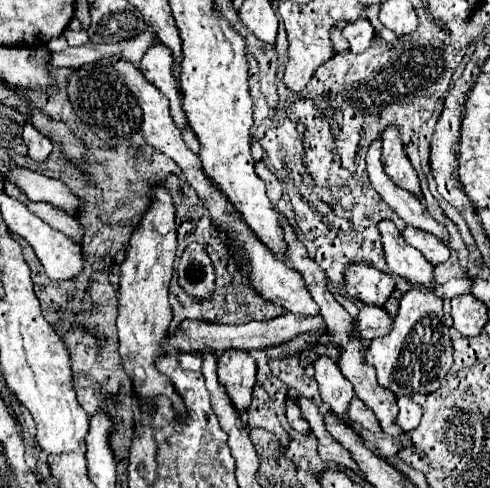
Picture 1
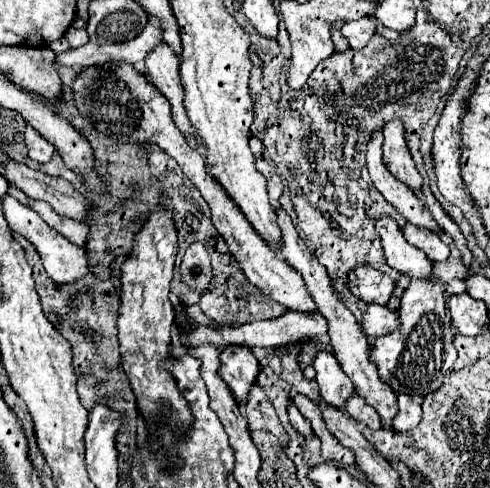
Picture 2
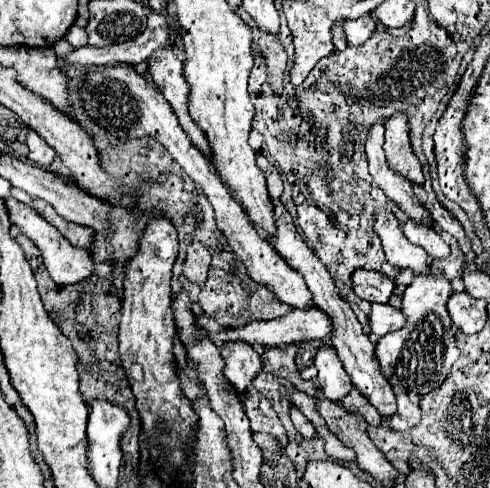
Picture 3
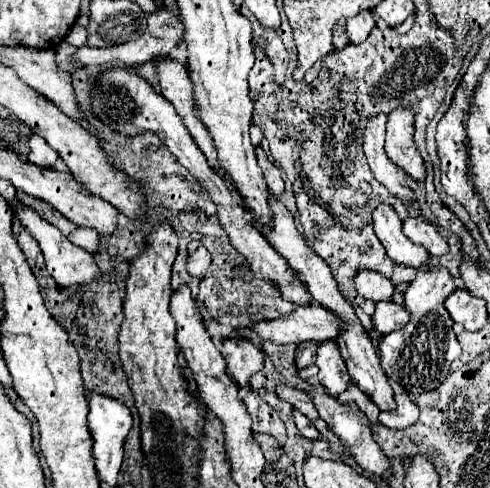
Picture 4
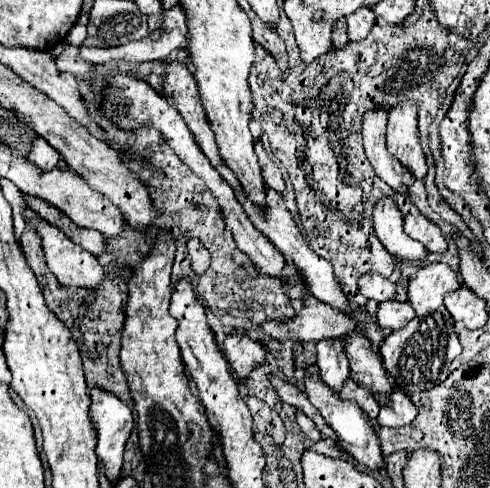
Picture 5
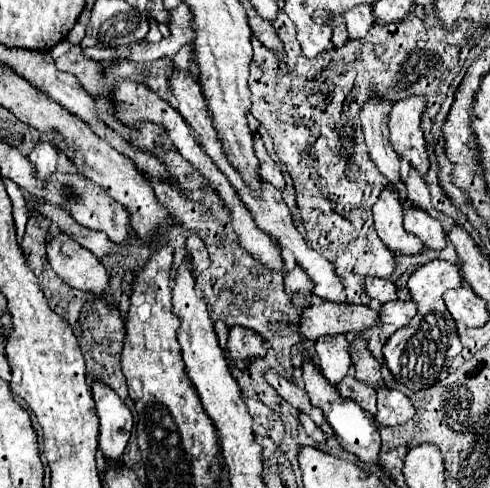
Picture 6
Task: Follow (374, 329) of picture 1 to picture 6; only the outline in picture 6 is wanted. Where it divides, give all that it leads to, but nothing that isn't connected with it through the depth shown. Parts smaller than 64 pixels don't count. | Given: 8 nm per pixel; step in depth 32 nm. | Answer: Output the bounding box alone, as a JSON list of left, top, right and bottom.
[380,300,416,328]

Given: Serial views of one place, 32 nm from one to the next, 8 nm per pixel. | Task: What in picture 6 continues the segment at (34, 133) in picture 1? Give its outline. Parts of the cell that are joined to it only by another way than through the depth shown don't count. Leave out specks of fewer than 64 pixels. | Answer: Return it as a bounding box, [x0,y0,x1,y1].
[28,140,58,176]

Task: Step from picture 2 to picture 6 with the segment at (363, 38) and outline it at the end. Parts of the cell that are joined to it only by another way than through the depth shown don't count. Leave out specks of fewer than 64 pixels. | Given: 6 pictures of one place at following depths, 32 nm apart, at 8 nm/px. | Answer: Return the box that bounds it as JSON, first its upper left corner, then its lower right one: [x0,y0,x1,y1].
[344,6,376,40]

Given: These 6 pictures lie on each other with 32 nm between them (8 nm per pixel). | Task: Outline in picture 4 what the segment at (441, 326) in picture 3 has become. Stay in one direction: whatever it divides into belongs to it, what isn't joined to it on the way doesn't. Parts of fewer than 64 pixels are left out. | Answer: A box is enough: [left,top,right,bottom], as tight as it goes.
[378,268,460,392]

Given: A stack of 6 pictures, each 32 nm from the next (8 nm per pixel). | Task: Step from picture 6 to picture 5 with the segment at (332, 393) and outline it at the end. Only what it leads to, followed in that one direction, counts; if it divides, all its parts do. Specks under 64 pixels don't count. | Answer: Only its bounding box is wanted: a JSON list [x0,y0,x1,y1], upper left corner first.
[304,374,386,470]

